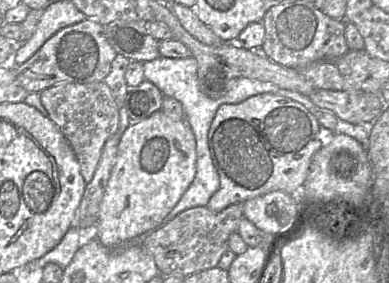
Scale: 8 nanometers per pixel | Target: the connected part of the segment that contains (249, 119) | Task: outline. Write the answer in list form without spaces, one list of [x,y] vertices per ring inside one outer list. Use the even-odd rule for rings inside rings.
[[[262,93],[238,104],[221,105],[208,134],[211,158],[219,174],[220,186],[206,207],[213,212],[220,212],[235,203],[243,203],[273,191],[298,194],[307,178],[313,156],[327,139],[326,134],[327,131],[320,126],[317,118],[302,104],[277,94]]]

